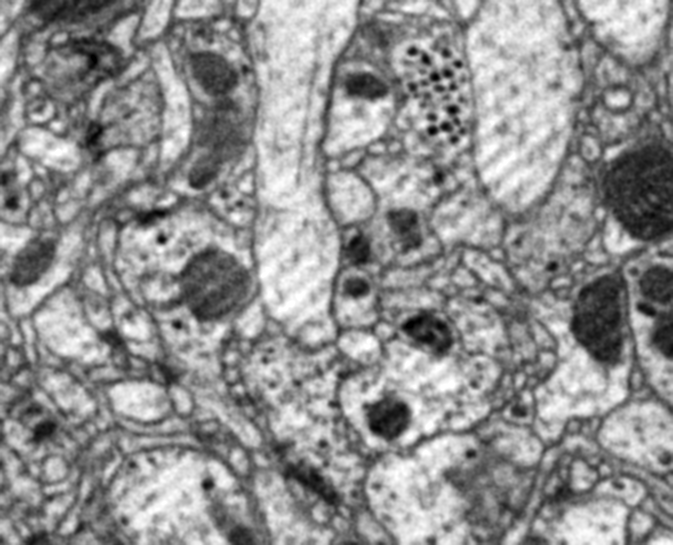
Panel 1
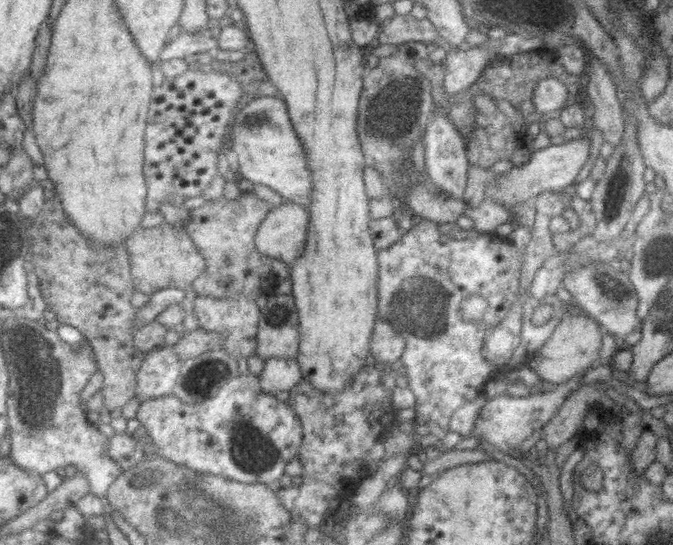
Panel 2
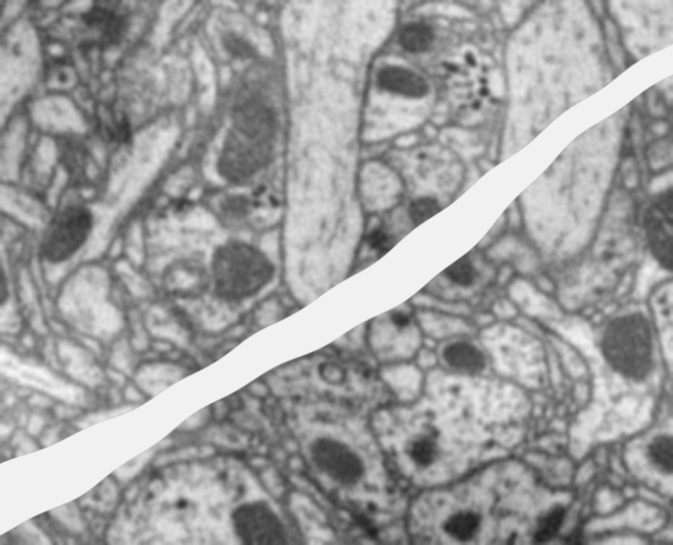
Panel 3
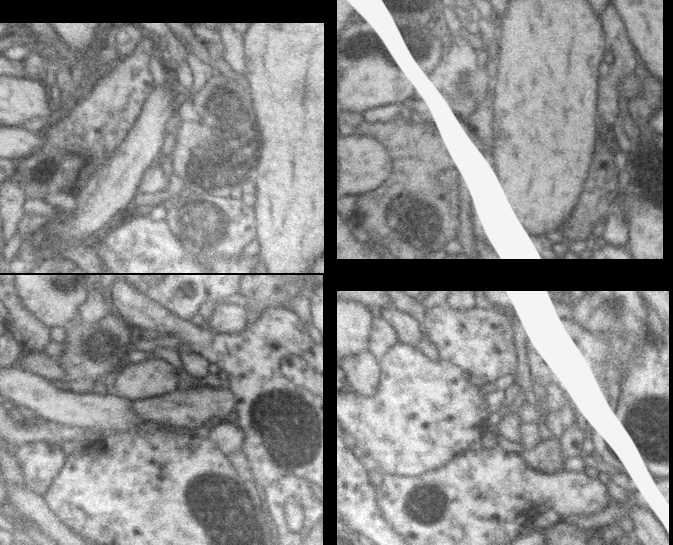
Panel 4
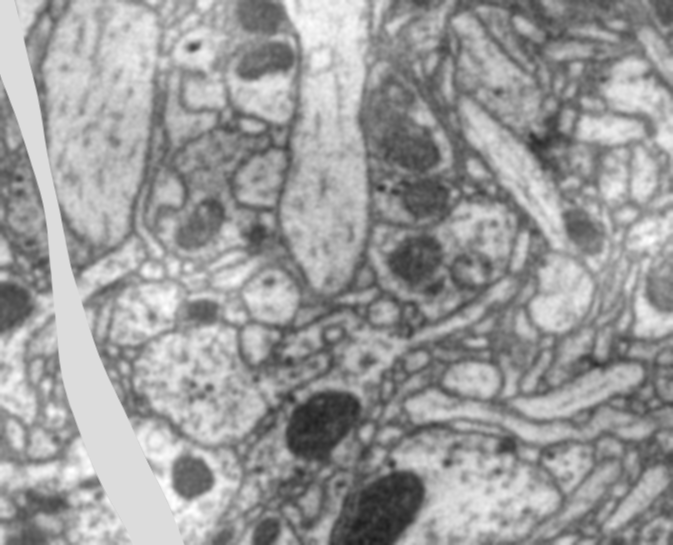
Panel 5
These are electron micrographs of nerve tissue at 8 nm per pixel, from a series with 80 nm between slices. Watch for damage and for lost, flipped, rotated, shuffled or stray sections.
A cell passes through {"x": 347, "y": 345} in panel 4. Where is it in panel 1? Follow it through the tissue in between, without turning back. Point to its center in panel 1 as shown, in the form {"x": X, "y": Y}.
{"x": 354, "y": 303}

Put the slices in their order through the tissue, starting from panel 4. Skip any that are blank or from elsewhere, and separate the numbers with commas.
4, 5, 3, 1, 2

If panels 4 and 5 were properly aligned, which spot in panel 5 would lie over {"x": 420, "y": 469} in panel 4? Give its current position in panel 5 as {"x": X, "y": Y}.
{"x": 198, "y": 443}

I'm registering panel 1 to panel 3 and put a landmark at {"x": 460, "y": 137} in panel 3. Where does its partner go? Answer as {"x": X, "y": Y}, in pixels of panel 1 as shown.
{"x": 430, "y": 139}

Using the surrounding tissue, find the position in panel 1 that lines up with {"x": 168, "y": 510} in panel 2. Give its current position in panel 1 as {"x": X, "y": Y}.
{"x": 482, "y": 467}

